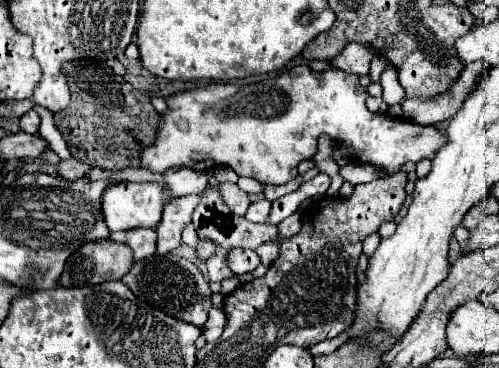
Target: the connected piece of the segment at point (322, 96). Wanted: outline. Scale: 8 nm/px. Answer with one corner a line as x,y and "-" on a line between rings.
308,66
290,68
280,76
266,78
256,84
208,84
204,88
188,90
166,100
168,112
162,114
158,140
152,148
146,148
146,154
142,154
142,168
160,174
168,168
184,166
200,172
212,170
218,164
232,168
238,176
250,176
264,184
282,185
299,175
297,166
301,161
316,154
318,138
322,134
330,136
336,144
348,146
354,160
370,164
386,174
400,172
400,168
408,160
418,162
422,158
434,158
434,154
446,140
442,132
438,132
434,126
420,126
408,120
392,120
390,116
374,114
366,108
366,98
368,90
360,86
356,74
346,74
336,68
314,72

